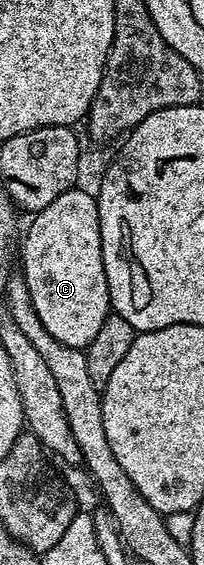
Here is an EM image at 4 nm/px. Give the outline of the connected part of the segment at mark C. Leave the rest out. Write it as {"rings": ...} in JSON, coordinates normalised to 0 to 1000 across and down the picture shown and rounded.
{"rings":[[[348,335],[294,342],[294,349],[275,349],[275,356],[255,356],[255,363],[235,363],[211,373],[181,375],[162,382],[167,388],[147,395],[147,404],[123,404],[118,414],[98,423],[98,465],[108,458],[103,485],[137,504],[137,519],[157,526],[157,540],[176,547],[176,554],[196,561],[196,568],[216,575],[216,582],[235,582],[235,589],[255,589],[255,596],[275,596],[275,604],[294,604],[338,614],[417,618],[451,604],[451,596],[471,596],[471,589],[490,584],[490,575],[510,575],[525,558],[544,556],[539,542],[539,513],[529,512],[529,497],[510,483],[510,462],[500,460],[500,414],[490,412],[490,384],[480,382],[480,356],[456,343],[441,345],[422,338],[382,338],[387,335]]]}

